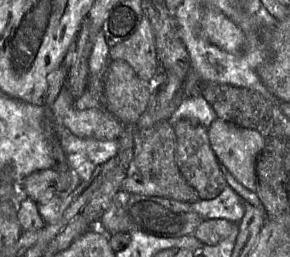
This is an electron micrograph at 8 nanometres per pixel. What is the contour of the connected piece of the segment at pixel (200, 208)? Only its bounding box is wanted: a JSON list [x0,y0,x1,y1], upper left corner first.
[191,185,245,223]

